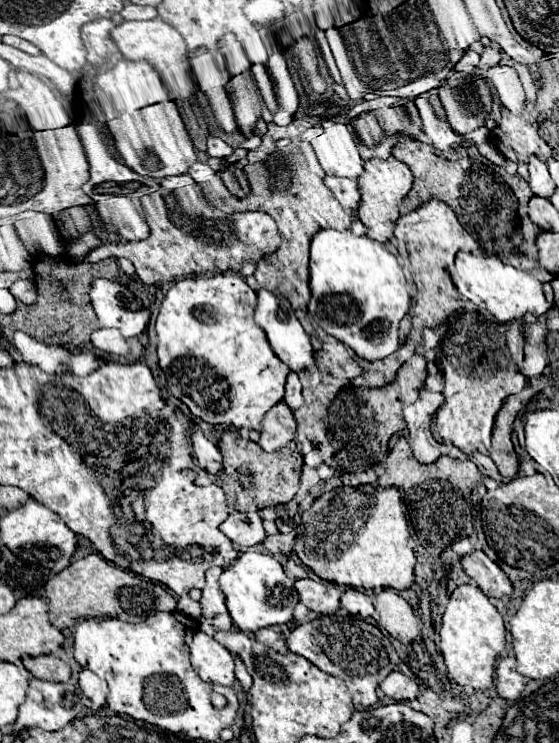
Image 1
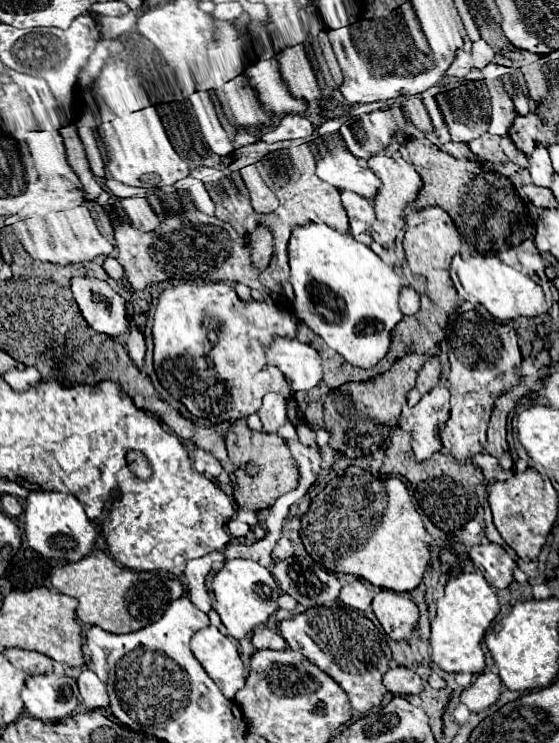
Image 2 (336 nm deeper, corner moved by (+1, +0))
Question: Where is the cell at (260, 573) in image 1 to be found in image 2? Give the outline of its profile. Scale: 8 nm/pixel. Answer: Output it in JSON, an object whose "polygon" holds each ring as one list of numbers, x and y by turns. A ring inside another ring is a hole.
{"polygon":[[229,559,225,561,223,569,213,579,213,593,215,593,215,605,213,609,219,613,223,625,227,627,227,633,241,641,255,625,263,625,269,621,269,617,277,609,279,599,279,585,275,583,271,571,257,561,247,559]]}

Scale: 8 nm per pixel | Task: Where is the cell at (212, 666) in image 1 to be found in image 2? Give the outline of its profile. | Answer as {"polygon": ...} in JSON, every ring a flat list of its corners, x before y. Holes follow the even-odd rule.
{"polygon":[[209,625,193,635,191,651,221,693,233,701,233,695,245,685,245,667,237,647,217,627]]}

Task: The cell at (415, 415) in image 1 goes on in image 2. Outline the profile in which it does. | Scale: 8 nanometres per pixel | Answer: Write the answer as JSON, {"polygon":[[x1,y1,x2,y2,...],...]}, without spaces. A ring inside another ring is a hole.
{"polygon":[[433,387,410,410,407,425,412,430,411,447,415,459,425,461,443,449,439,431,441,425,449,419,449,391,445,387]]}

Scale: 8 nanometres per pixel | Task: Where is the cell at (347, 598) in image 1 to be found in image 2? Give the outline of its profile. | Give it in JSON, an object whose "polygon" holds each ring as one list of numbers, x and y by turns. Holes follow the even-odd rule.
{"polygon":[[353,579,353,581,347,581,343,585,339,599,347,607,353,607,357,611,367,611,371,607,371,601,373,601,373,591,369,587,365,587,363,581]]}

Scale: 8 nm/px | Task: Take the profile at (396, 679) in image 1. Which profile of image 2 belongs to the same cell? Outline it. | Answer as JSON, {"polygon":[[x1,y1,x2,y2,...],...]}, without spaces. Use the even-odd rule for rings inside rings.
{"polygon":[[393,667,383,675,383,685,395,695,421,693,421,679,407,667]]}

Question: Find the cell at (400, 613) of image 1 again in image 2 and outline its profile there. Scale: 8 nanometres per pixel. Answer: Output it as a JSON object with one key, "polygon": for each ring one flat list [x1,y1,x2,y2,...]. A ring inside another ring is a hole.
{"polygon":[[379,589,373,599,373,613,377,615,383,631,395,639,409,639,419,621,417,605,403,593]]}

